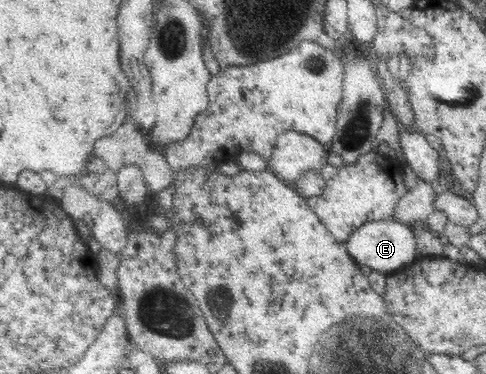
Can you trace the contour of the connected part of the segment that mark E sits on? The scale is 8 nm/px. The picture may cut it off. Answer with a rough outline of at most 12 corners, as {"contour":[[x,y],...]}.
{"contour":[[364,223],[344,245],[387,276],[420,258],[412,224]]}

